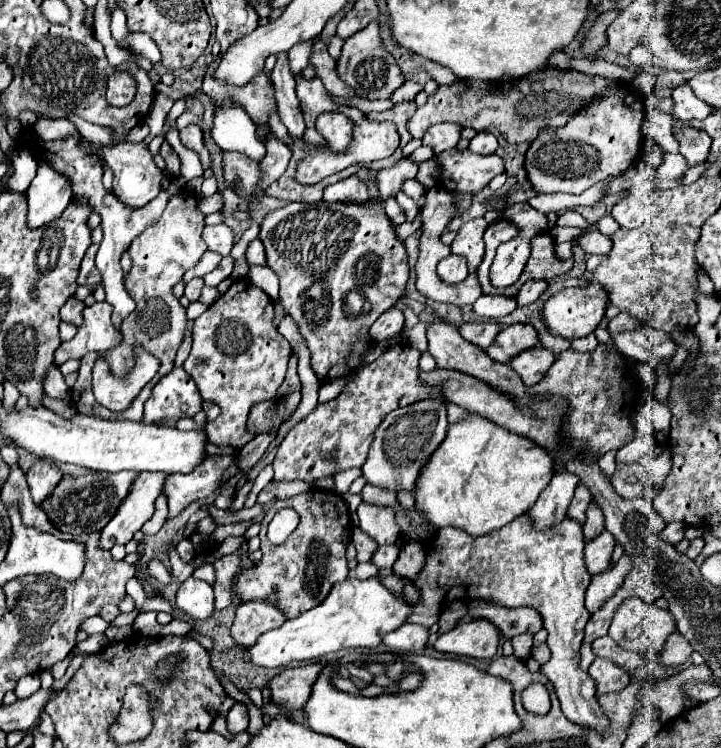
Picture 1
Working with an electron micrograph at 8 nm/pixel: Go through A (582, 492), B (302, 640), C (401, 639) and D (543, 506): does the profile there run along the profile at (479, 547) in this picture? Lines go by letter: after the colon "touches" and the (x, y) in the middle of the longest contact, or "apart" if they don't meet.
A: touches (574, 520)
B: touches (410, 613)
C: touches (418, 623)
D: touches (543, 528)

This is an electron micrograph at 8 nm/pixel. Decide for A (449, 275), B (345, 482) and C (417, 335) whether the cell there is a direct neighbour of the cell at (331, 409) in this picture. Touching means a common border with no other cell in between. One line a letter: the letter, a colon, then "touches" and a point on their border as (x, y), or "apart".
A: apart
B: touches (344, 470)
C: touches (412, 346)

